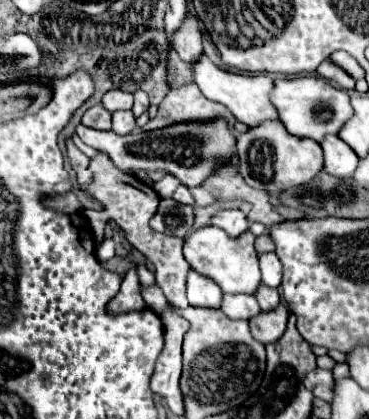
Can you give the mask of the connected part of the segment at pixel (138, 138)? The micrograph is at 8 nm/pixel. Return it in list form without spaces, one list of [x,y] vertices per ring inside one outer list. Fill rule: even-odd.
[[[225,121],[179,123],[165,129],[149,131],[149,133],[129,133],[129,135],[117,135],[113,131],[97,131],[97,129],[79,125],[77,135],[85,145],[107,153],[113,165],[117,165],[125,173],[163,169],[175,175],[187,187],[201,185],[201,181],[209,177],[215,171],[215,167],[229,157],[233,157],[233,161],[237,163],[235,137],[229,133],[229,127]]]

